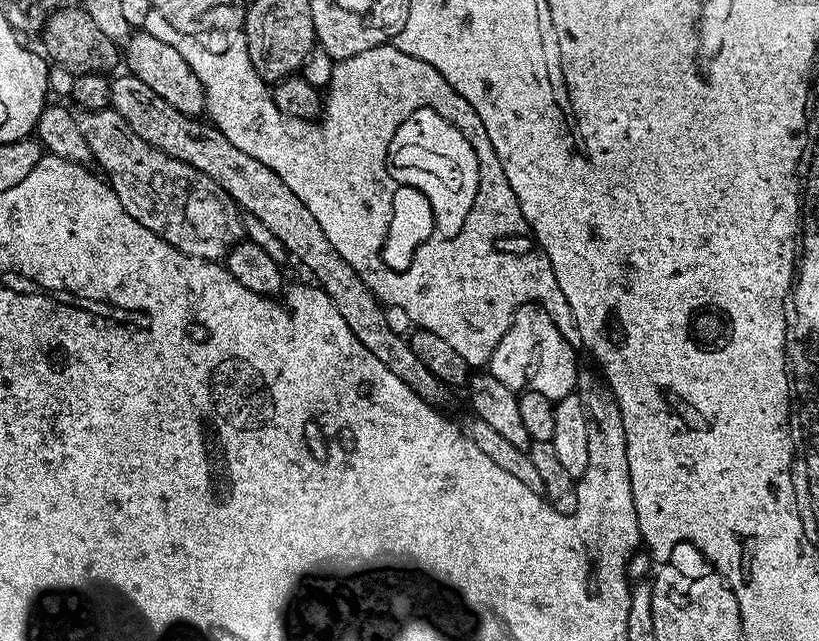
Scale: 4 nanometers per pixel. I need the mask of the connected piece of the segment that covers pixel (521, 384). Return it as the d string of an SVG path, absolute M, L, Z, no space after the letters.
M530 303L516 311L486 368L490 375L502 382L502 386L514 393L537 392L546 394L546 398L555 402L575 393L581 369L576 365L577 349L560 333L560 325L553 313L551 316L544 308L547 307Z

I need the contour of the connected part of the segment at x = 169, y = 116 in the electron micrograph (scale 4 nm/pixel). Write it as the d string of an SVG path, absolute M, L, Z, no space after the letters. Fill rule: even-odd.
M123 74L117 80L111 81L112 102L110 107L150 146L170 154L170 158L178 158L214 178L226 194L247 215L259 218L265 224L266 230L274 234L282 242L282 246L288 252L289 257L300 259L300 264L306 271L312 272L311 279L324 291L324 295L338 306L338 314L346 321L346 326L354 330L354 338L374 354L377 364L386 366L390 374L394 374L410 390L414 390L423 400L433 406L447 398L450 392L449 385L444 384L419 360L418 354L414 354L411 343L404 340L392 329L388 321L385 305L377 300L376 295L369 290L363 278L356 273L356 265L348 261L347 256L341 254L334 246L330 238L326 238L324 226L318 222L314 214L310 214L306 201L299 192L295 192L292 185L284 181L283 176L274 174L273 168L263 164L258 158L250 158L246 150L238 150L234 142L226 138L216 129L215 124L205 122L195 116L182 114L182 110L174 110L166 98L158 98L146 82L142 82L136 76Z

